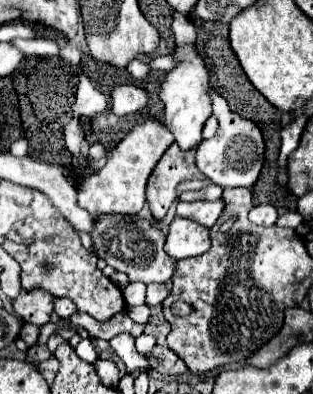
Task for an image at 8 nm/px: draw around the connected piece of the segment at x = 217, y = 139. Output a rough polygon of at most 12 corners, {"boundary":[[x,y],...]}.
{"boundary":[[208,89],[218,131],[196,167],[220,187],[252,187],[264,165],[260,127]]}

